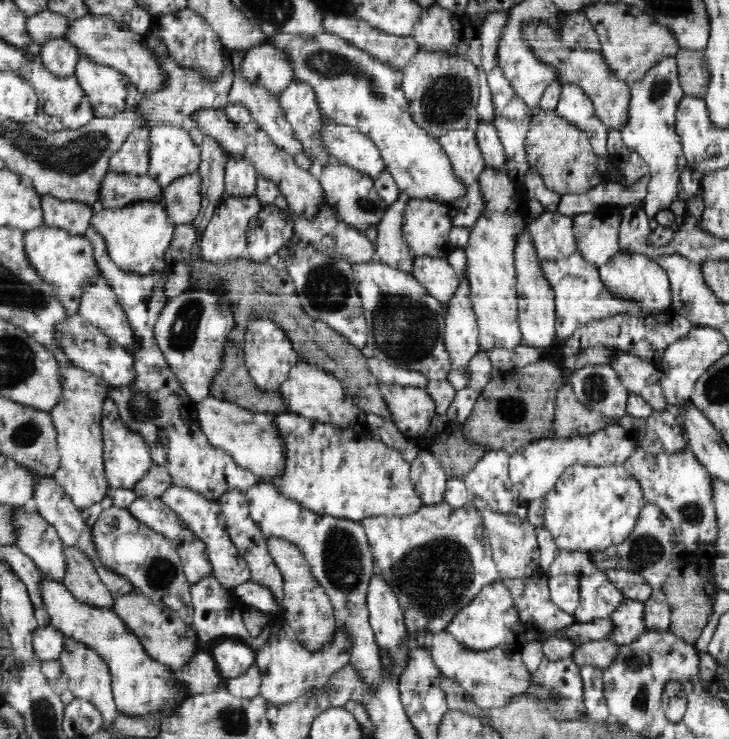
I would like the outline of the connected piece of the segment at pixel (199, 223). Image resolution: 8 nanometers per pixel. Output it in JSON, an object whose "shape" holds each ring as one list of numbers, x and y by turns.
{"shape":[[204,137,204,144,201,146,201,150,197,170,201,178,201,208,194,222,198,232,204,234,204,228,210,223,216,210,216,202,225,195,224,168,226,168,228,157,226,153,222,152,222,148,219,148,218,143,212,137]]}

